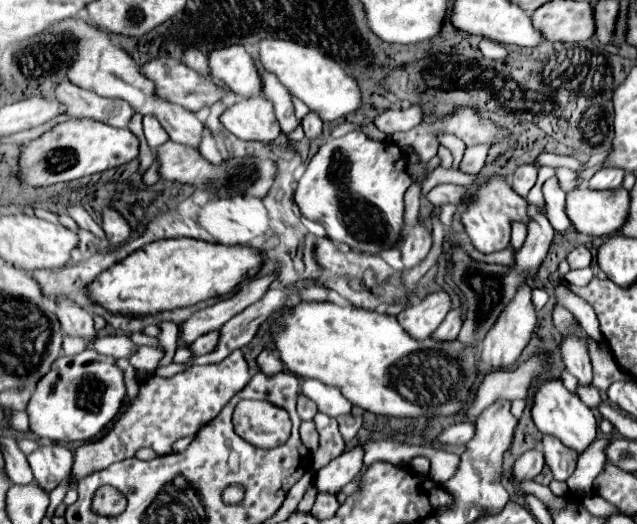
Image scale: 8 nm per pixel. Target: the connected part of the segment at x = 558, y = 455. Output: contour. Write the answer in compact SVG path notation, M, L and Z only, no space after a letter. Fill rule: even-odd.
M542 436L542 452L556 480L568 480L576 468L578 454L554 436Z

